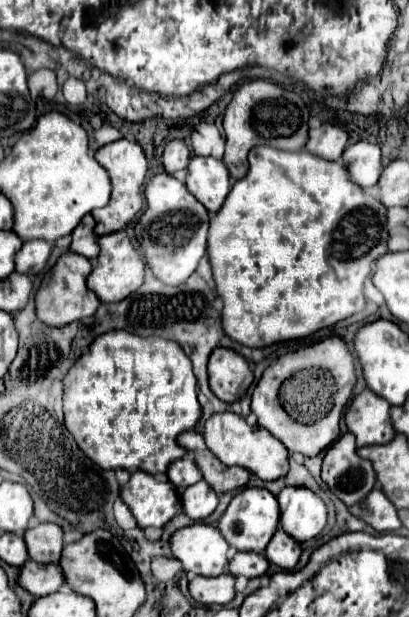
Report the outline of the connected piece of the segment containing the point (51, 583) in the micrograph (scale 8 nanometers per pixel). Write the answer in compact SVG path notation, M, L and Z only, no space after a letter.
M26 560L18 570L16 584L28 590L32 596L46 596L58 592L58 588L64 584L64 576L56 564L36 564Z

